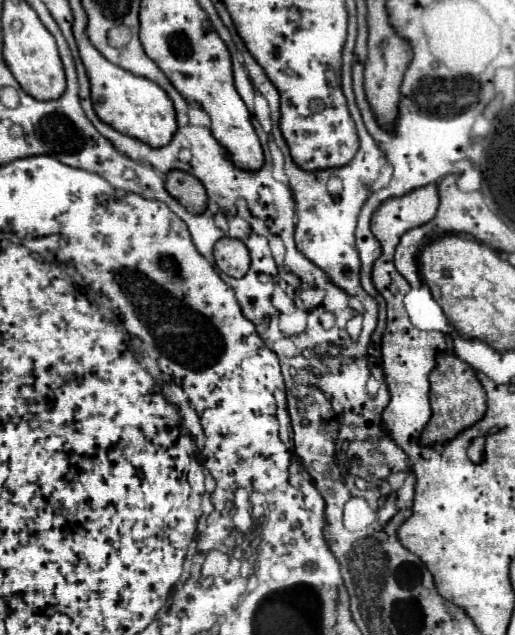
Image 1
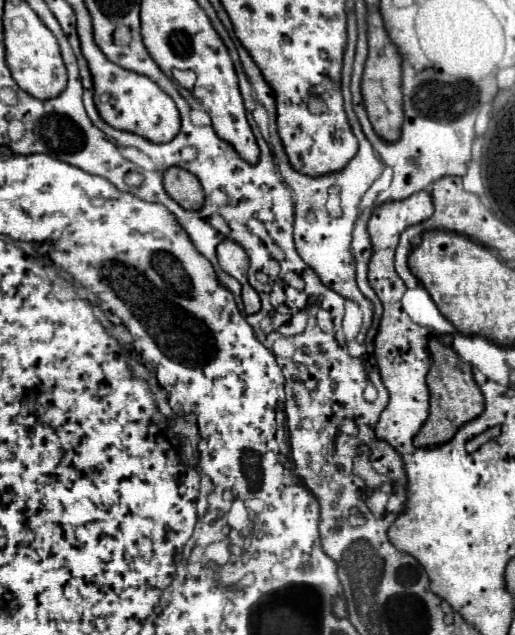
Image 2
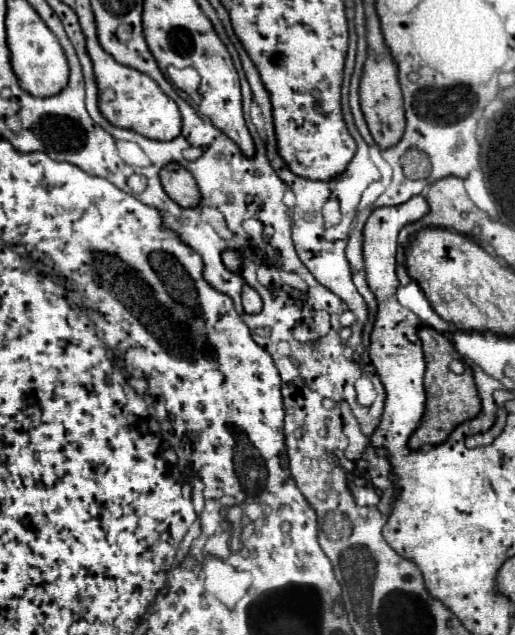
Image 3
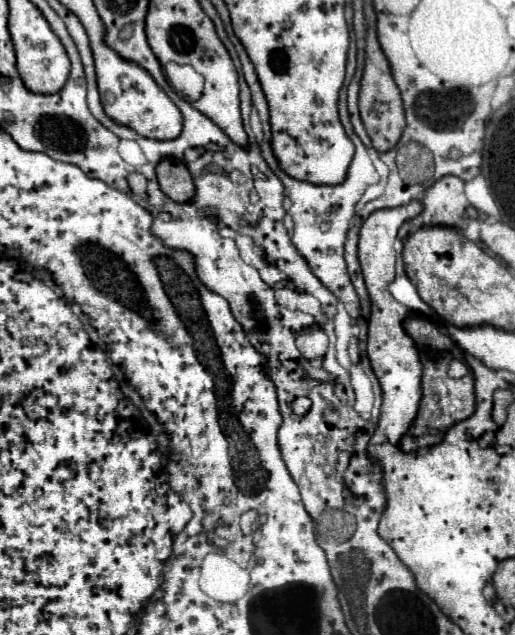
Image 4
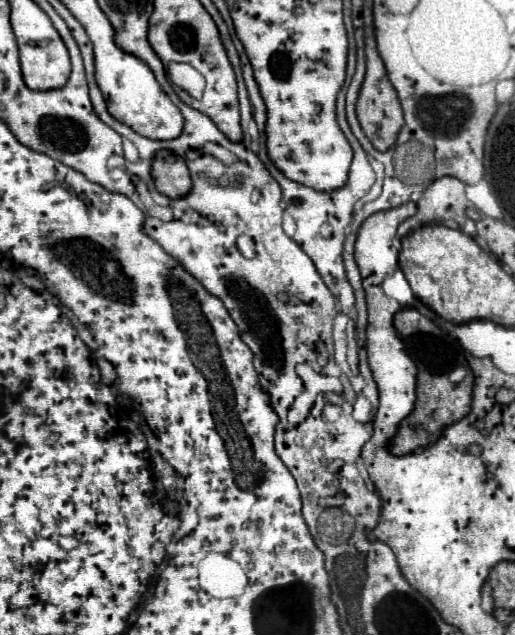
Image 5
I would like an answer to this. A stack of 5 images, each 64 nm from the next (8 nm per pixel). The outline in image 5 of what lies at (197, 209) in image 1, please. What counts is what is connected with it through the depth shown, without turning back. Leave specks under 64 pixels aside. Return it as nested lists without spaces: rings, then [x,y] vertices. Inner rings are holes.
[[[164,152],[156,156],[152,164],[152,176],[156,182],[156,190],[166,194],[168,198],[184,198],[192,188],[186,162],[182,158],[176,158],[176,162],[166,162]]]

